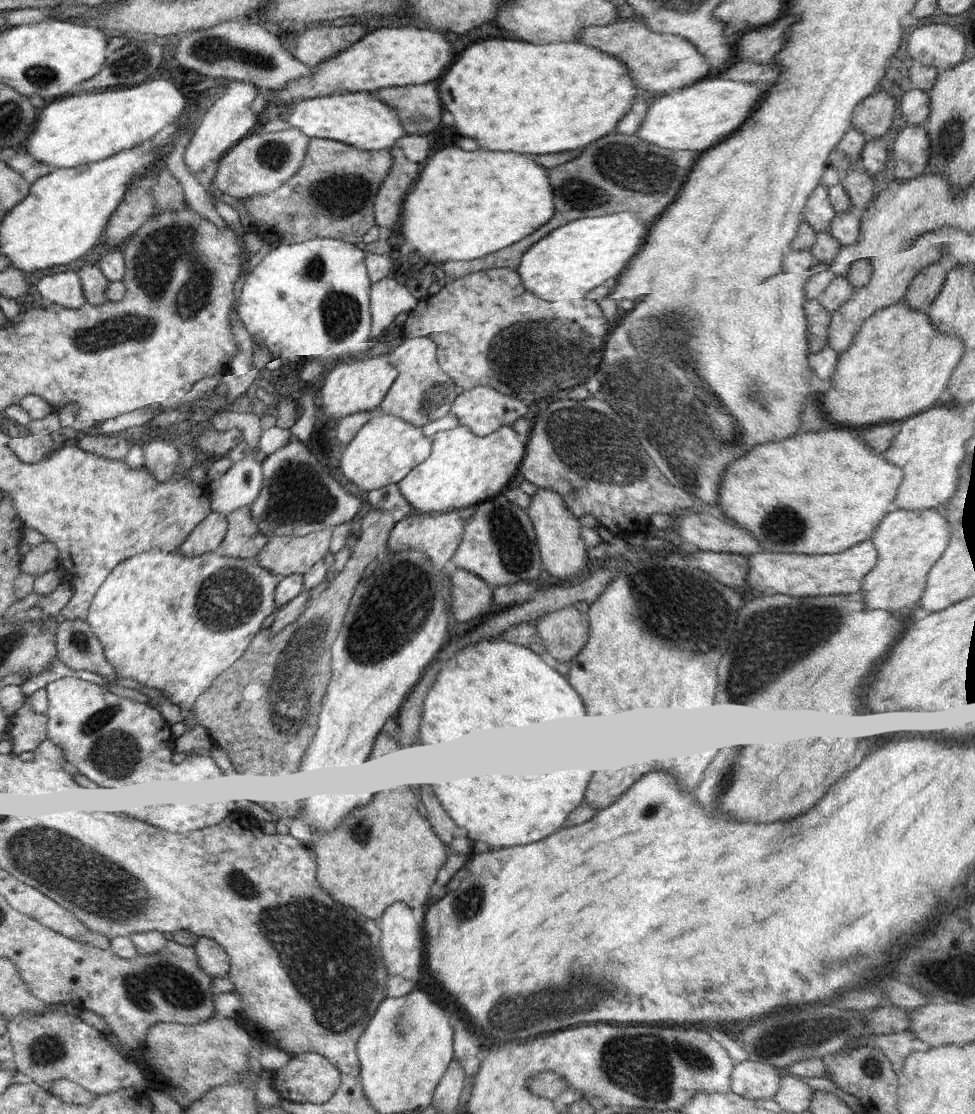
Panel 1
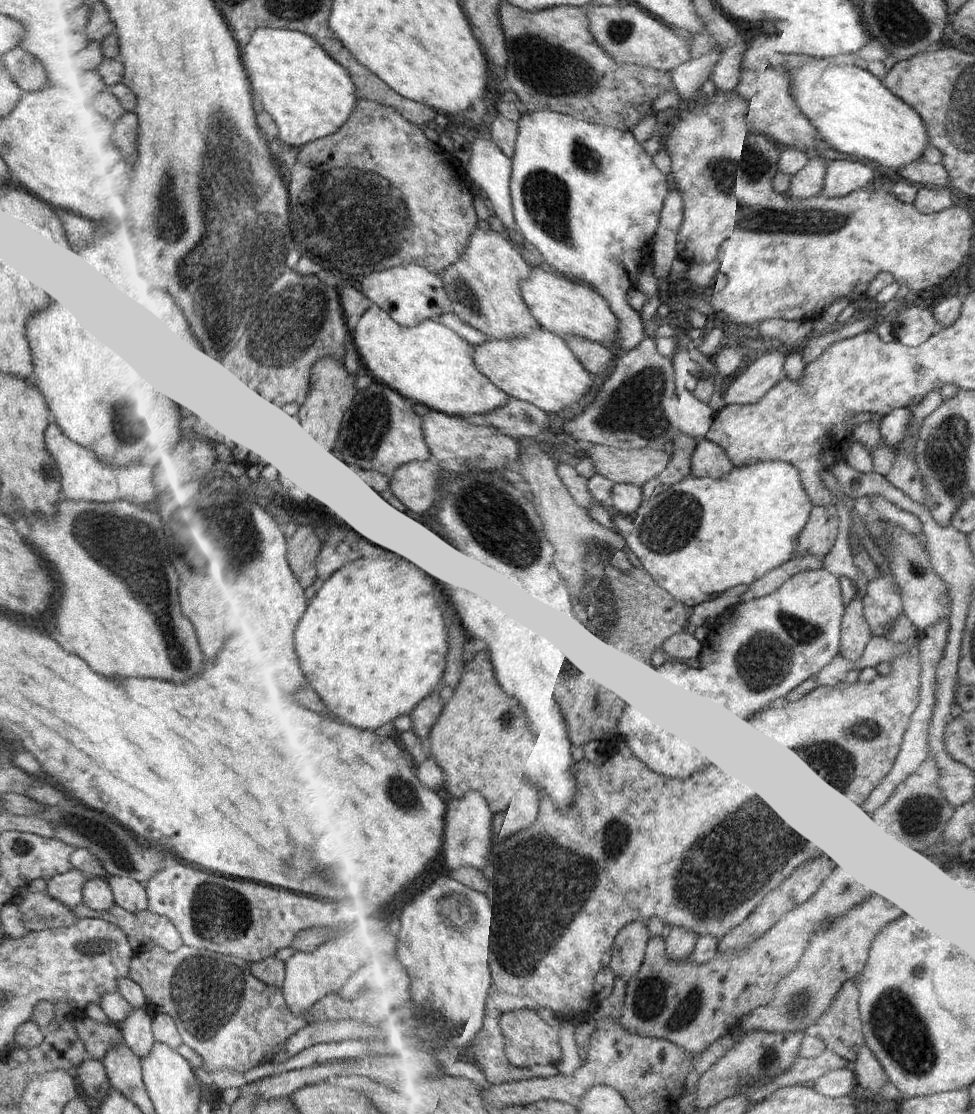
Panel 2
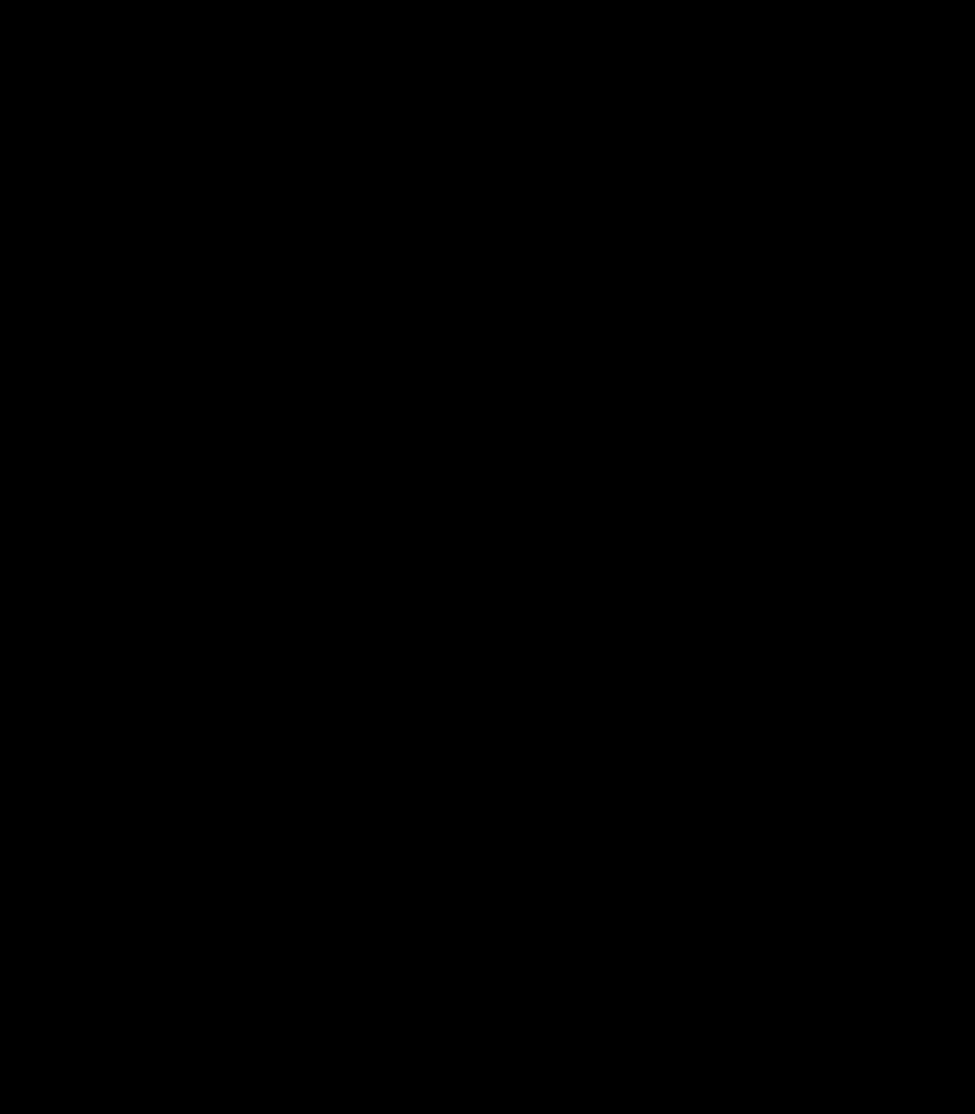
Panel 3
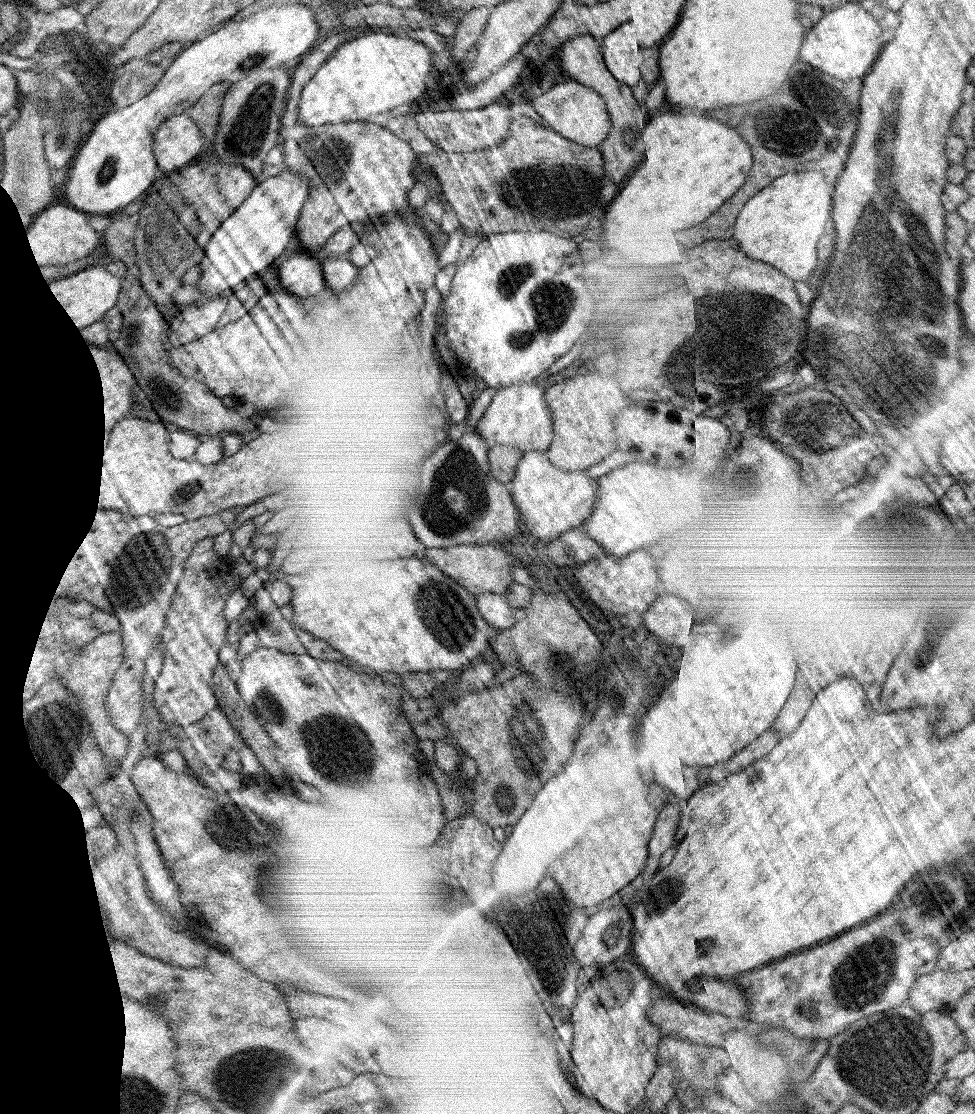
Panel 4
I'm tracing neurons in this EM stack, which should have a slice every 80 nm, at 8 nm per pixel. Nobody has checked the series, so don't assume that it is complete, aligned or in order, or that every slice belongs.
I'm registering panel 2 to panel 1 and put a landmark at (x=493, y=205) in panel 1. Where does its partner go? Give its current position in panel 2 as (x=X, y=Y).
(x=382, y=22)

